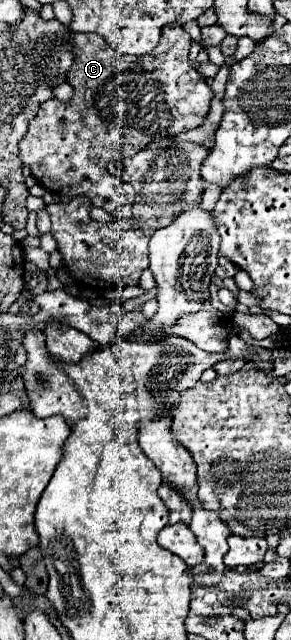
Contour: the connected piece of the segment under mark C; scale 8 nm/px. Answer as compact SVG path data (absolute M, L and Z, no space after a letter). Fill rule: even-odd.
M179 25L163 27L159 45L151 53L139 57L123 57L123 53L115 53L115 49L111 49L111 45L107 45L103 37L95 33L73 33L71 41L73 69L69 71L67 81L73 87L73 97L69 101L49 99L41 105L39 113L29 123L27 137L19 143L21 159L23 165L31 169L37 183L41 183L45 189L69 197L83 195L95 207L103 207L115 217L129 217L135 203L135 191L129 183L109 173L109 163L115 157L135 155L155 139L173 137L199 127L209 113L209 105L215 93L209 83L205 83L201 75L189 65L187 55L191 37Z

